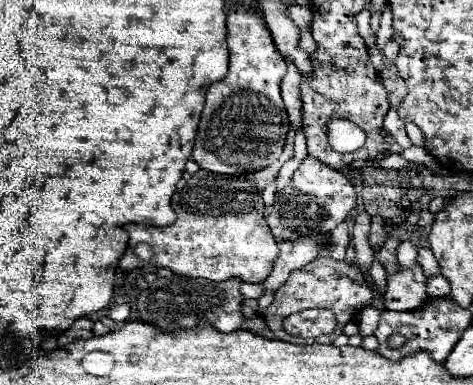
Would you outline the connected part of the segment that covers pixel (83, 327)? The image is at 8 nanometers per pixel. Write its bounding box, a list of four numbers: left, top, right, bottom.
[57,317,93,347]

